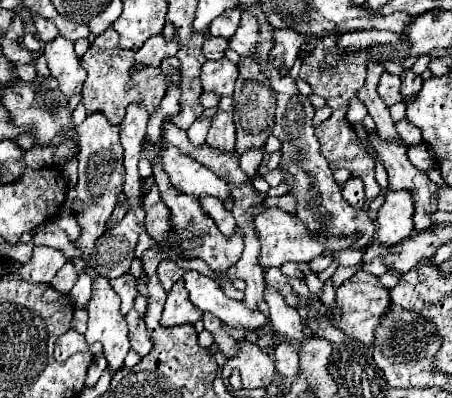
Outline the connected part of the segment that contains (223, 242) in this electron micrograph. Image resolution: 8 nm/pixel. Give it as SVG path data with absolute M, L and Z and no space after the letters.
M156 164L154 166L154 180L160 188L160 196L164 200L164 204L170 208L170 214L172 214L172 230L174 230L174 238L166 244L160 244L160 246L178 246L182 252L184 258L202 258L212 270L228 270L232 268L240 256L242 256L242 250L244 250L244 236L242 236L242 230L236 228L236 232L228 238L224 236L216 224L212 224L212 220L208 220L208 216L204 216L204 212L200 212L200 204L194 196L188 196L188 194L182 194L182 192L176 192L166 176L166 172L162 172L162 168Z

